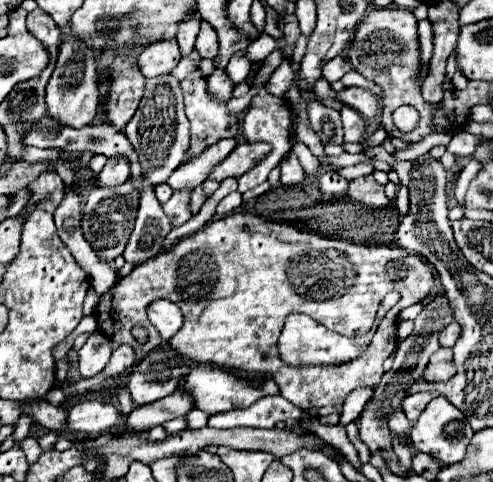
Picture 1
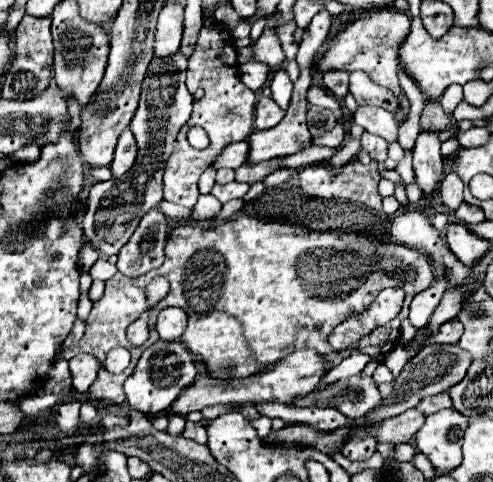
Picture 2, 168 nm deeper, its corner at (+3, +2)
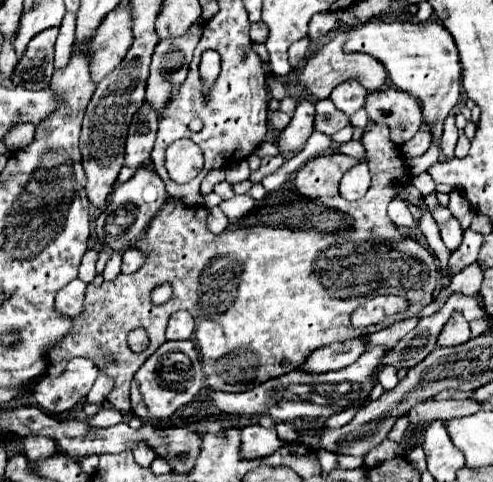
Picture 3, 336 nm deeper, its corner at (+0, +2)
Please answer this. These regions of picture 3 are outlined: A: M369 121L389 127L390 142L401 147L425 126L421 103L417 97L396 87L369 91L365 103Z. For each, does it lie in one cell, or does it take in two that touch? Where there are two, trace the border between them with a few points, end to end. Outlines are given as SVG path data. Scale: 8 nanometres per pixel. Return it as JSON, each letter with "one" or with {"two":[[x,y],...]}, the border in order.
{"A":"one"}

